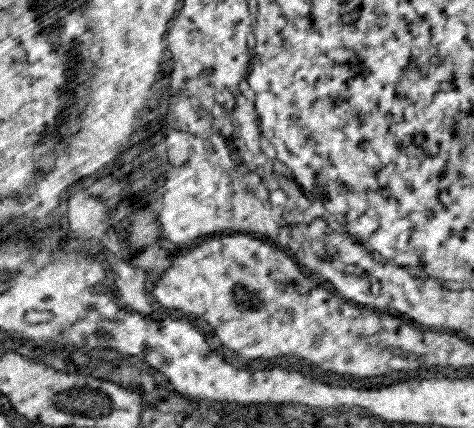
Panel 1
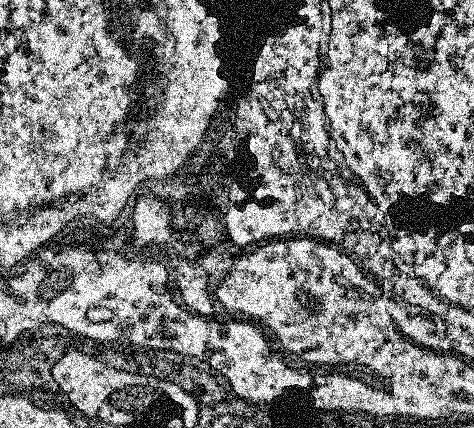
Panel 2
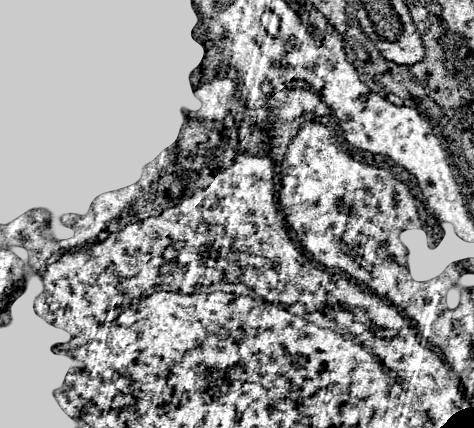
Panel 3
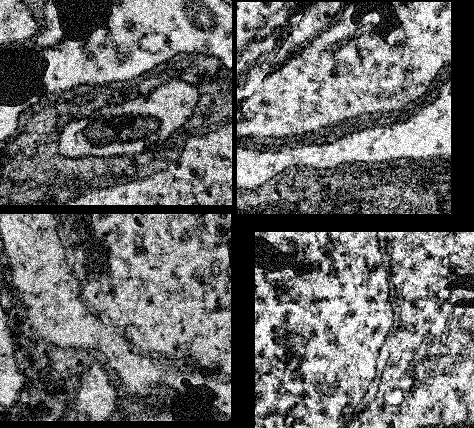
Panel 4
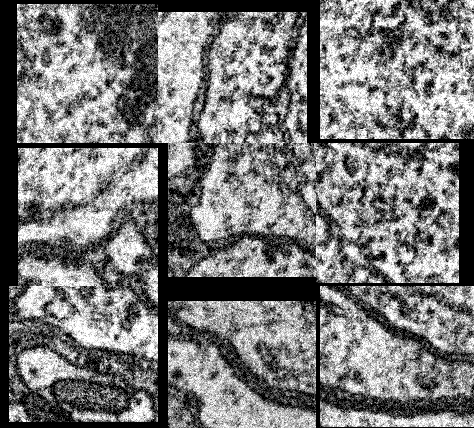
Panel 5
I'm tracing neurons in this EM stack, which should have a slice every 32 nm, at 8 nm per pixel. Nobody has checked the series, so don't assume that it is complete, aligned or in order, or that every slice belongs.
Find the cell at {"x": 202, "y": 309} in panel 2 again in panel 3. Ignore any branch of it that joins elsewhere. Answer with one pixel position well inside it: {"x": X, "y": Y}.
{"x": 294, "y": 103}

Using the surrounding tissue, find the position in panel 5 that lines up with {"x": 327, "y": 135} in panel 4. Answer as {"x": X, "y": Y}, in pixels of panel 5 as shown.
{"x": 340, "y": 398}

